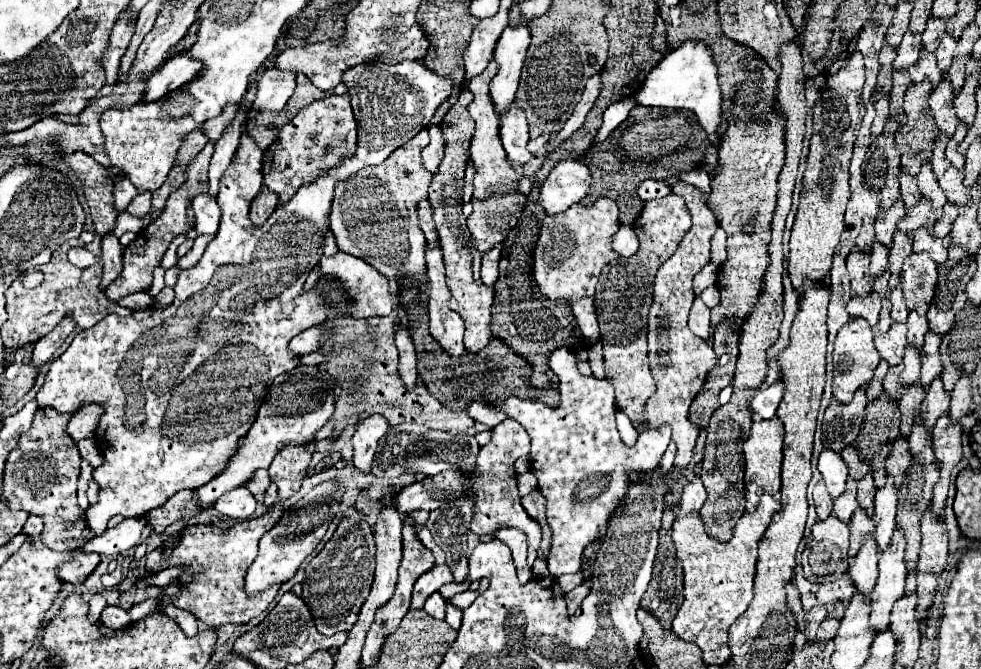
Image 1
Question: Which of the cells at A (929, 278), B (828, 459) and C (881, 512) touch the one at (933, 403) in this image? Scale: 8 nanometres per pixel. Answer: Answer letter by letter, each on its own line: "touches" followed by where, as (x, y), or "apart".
A: apart
B: apart
C: apart

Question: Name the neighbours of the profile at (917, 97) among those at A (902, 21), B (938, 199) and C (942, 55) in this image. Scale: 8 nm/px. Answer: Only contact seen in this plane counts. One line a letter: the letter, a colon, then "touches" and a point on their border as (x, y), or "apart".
A: apart
B: touches (921, 166)
C: apart

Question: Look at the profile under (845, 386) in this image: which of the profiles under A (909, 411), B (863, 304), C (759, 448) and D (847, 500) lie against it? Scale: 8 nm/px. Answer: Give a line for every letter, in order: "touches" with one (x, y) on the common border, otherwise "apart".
A: apart
B: touches (865, 321)
C: apart
D: apart

